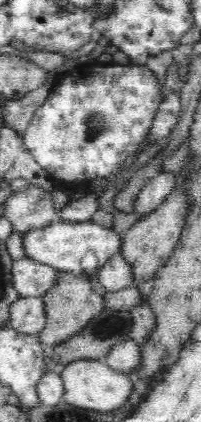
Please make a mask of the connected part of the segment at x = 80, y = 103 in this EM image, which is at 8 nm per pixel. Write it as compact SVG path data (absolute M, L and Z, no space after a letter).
M110 60L75 64L51 85L49 96L34 112L22 136L33 159L53 180L81 186L93 178L107 178L133 156L146 140L153 117L164 94L161 84L147 65L121 65Z

